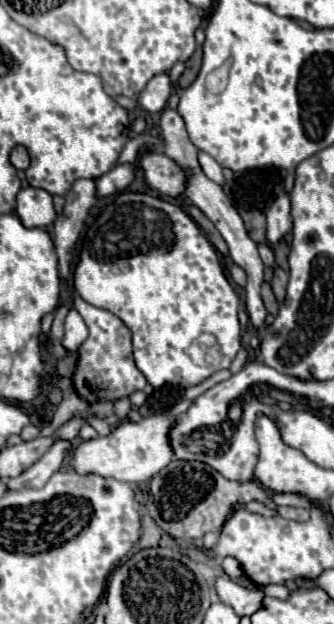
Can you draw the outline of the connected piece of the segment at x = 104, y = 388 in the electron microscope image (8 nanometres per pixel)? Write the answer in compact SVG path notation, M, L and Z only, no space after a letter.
M78 294L74 296L74 308L80 312L88 326L88 338L78 348L78 366L74 372L74 388L76 392L88 400L120 400L130 396L136 390L142 390L146 386L146 378L142 372L134 366L132 360L132 344L130 344L130 330L118 320L112 312L100 310L88 302L84 302Z

